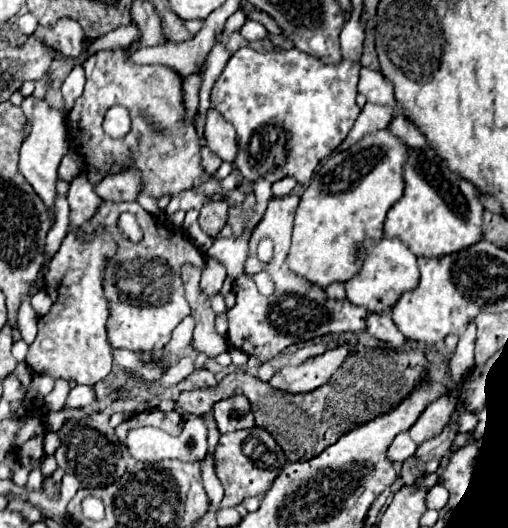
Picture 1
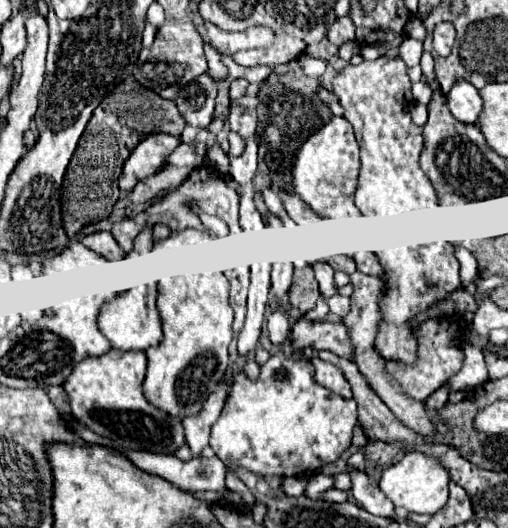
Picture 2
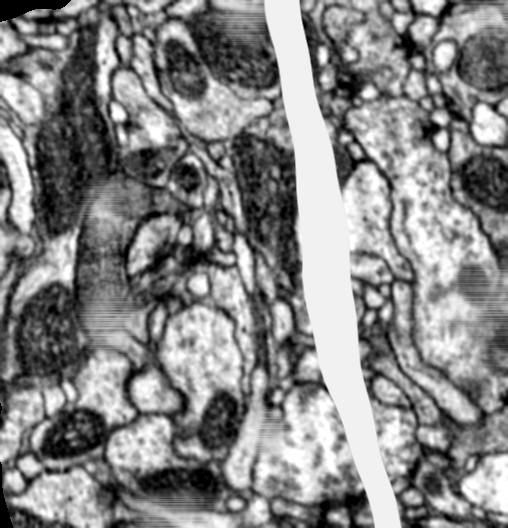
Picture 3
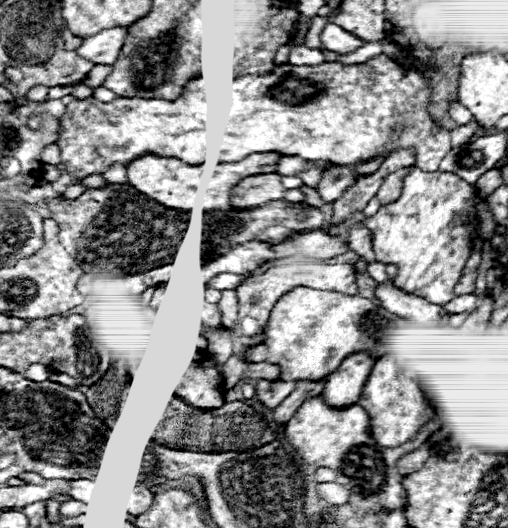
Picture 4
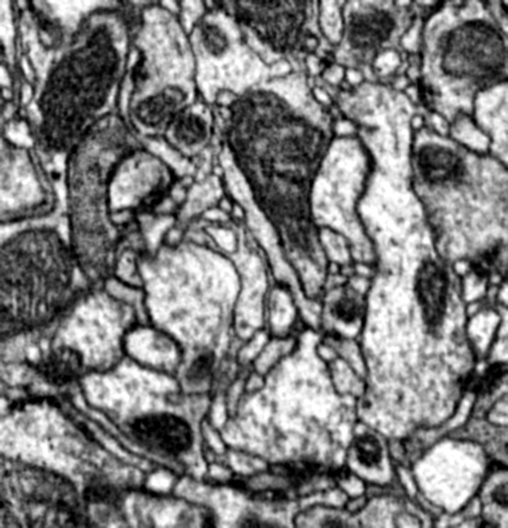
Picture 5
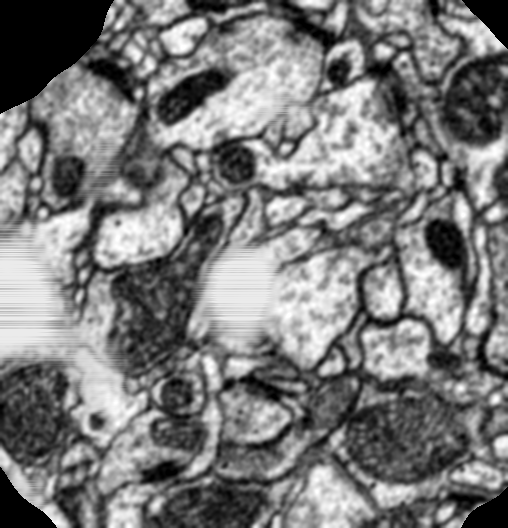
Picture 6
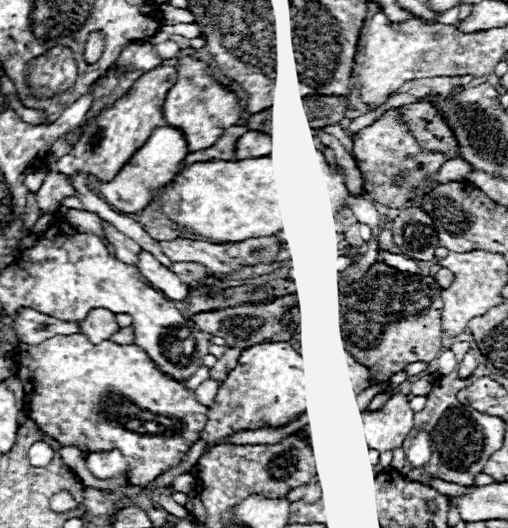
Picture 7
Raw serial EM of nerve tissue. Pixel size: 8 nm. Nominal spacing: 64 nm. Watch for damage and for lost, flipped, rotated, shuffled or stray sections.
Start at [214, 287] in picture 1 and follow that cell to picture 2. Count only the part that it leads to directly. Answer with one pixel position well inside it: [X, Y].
[282, 269]

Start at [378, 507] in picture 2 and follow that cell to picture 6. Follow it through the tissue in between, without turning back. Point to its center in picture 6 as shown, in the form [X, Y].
[345, 60]

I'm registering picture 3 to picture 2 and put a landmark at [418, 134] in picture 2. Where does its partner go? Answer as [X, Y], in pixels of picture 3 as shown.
[444, 161]

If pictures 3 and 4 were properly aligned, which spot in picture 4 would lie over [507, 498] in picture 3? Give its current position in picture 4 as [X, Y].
[507, 87]

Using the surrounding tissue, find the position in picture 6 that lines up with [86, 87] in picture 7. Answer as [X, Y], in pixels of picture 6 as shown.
[492, 262]

